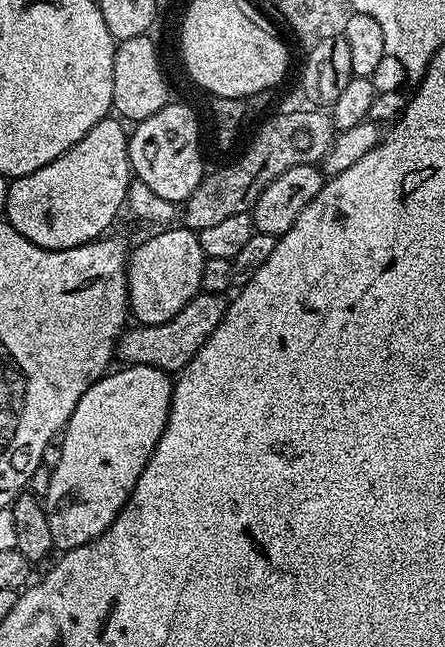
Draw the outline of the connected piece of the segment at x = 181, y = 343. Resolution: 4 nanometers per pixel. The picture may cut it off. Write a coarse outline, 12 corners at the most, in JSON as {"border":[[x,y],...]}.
{"border":[[201,290],[170,322],[129,327],[125,365],[179,374],[229,301]]}

